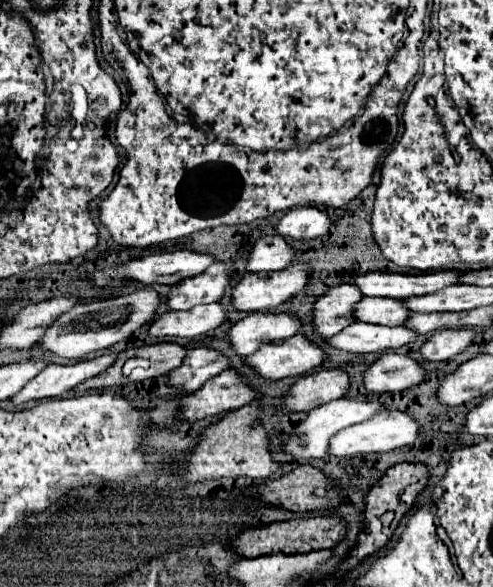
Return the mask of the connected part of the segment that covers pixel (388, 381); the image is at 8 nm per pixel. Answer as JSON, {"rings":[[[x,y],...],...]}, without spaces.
{"rings":[[[386,352],[364,372],[364,386],[368,392],[402,392],[420,386],[424,380],[426,370],[420,362],[396,352]]]}

